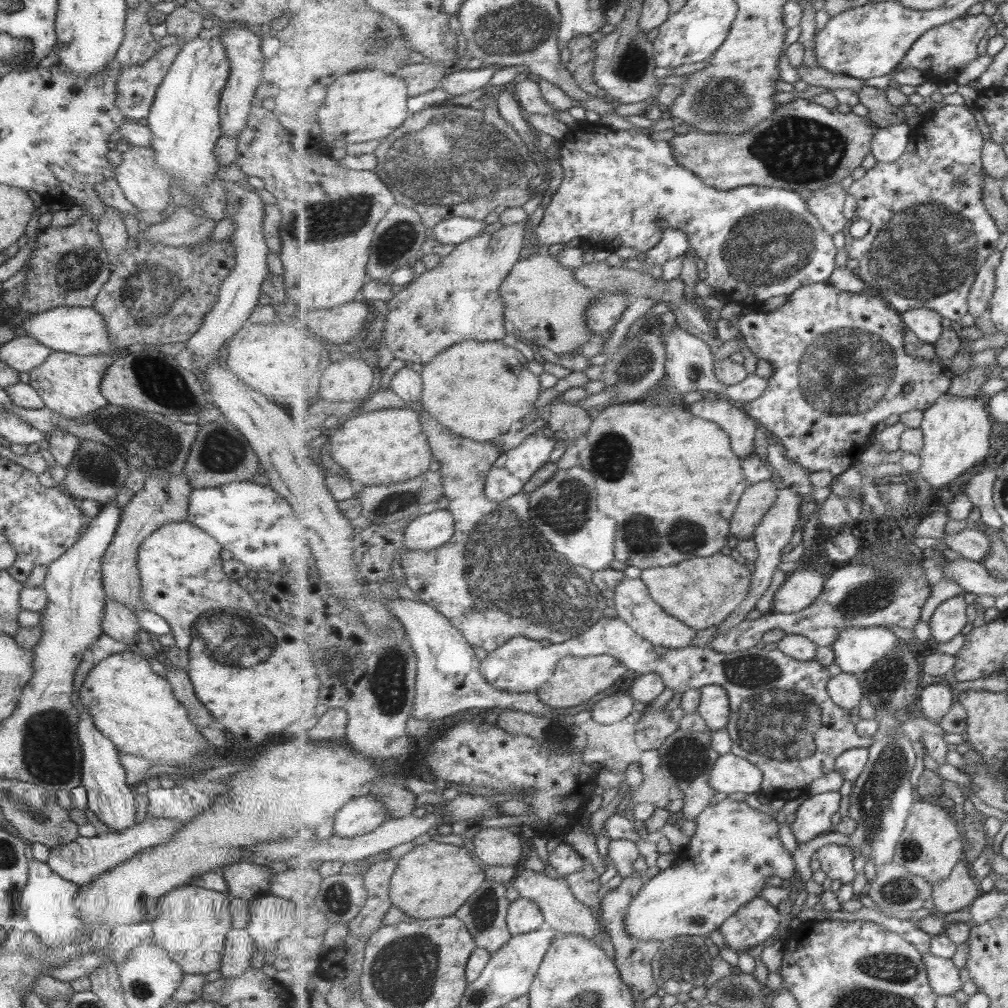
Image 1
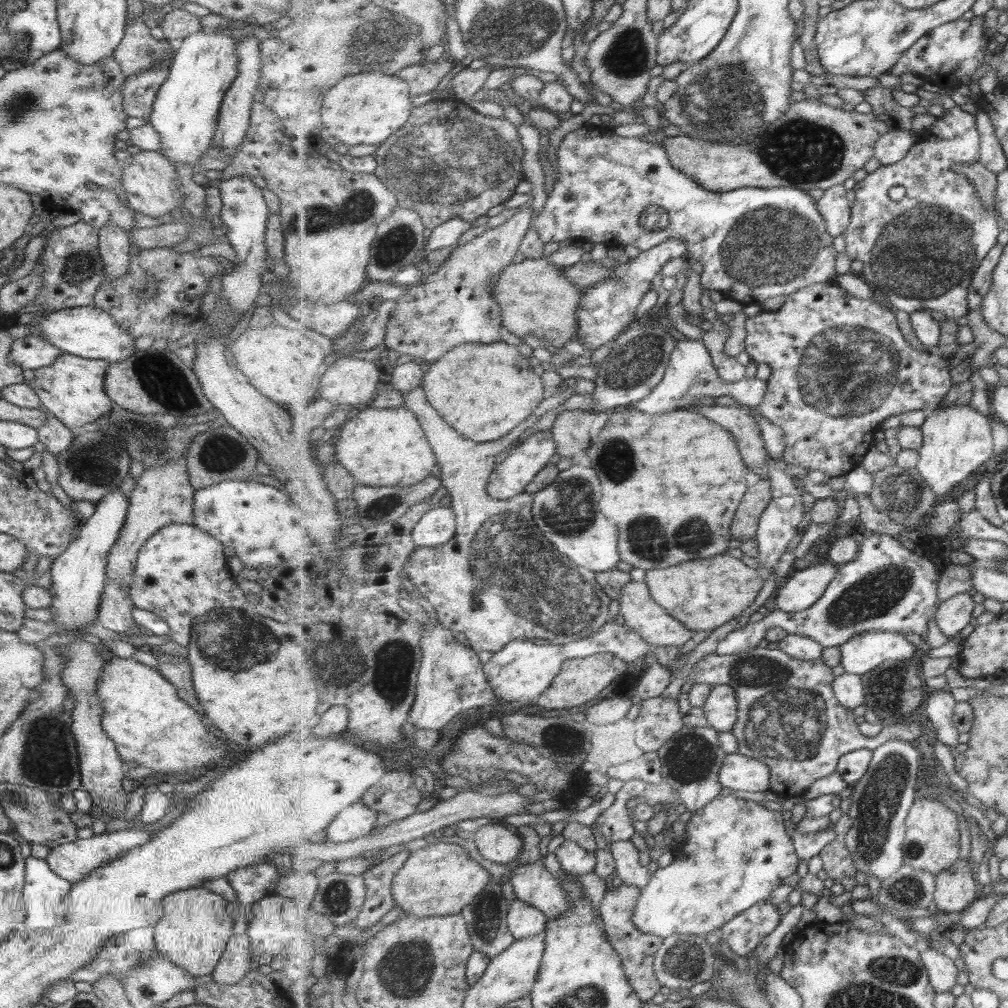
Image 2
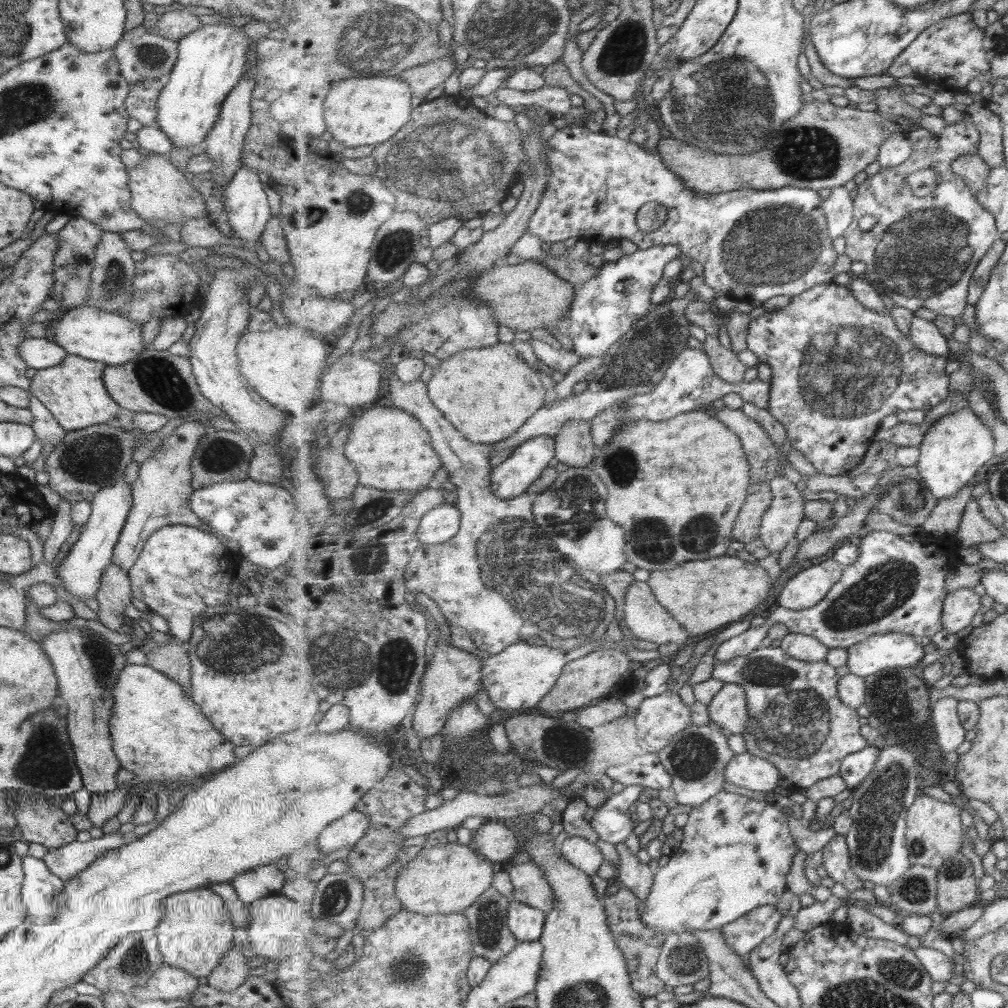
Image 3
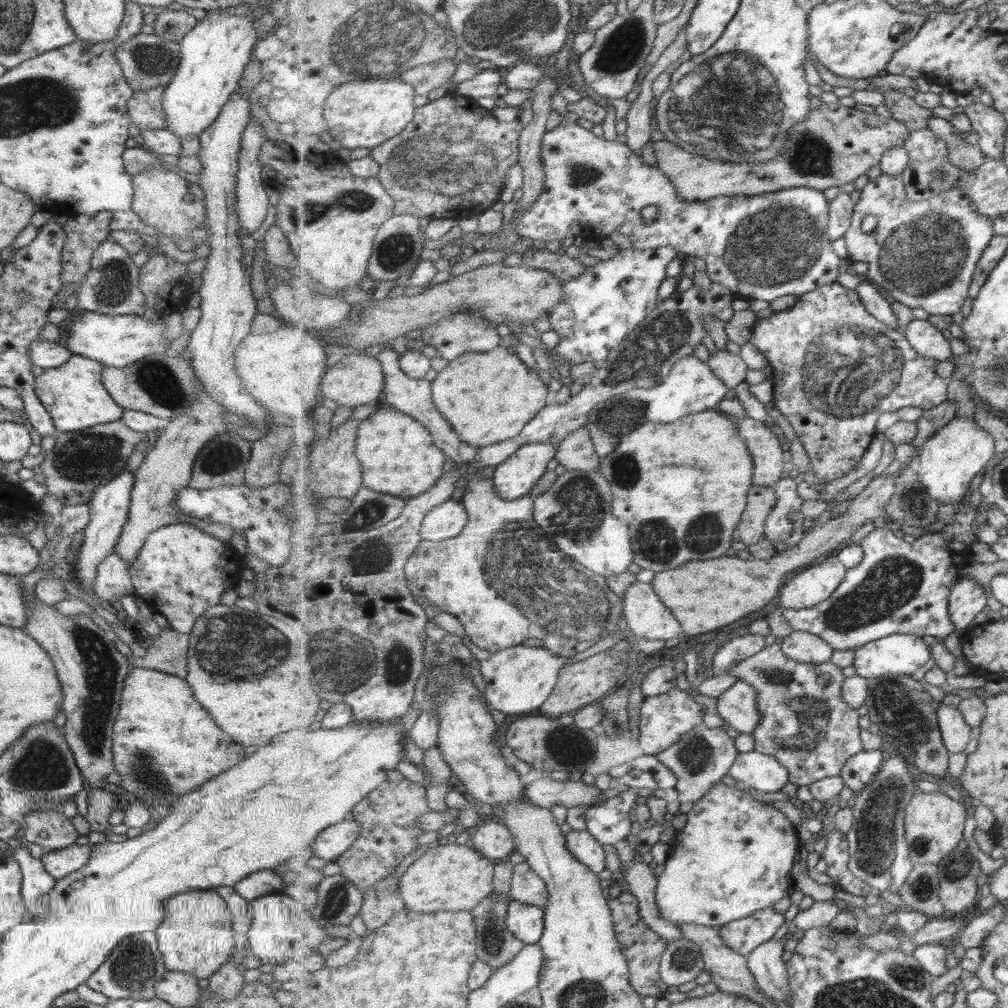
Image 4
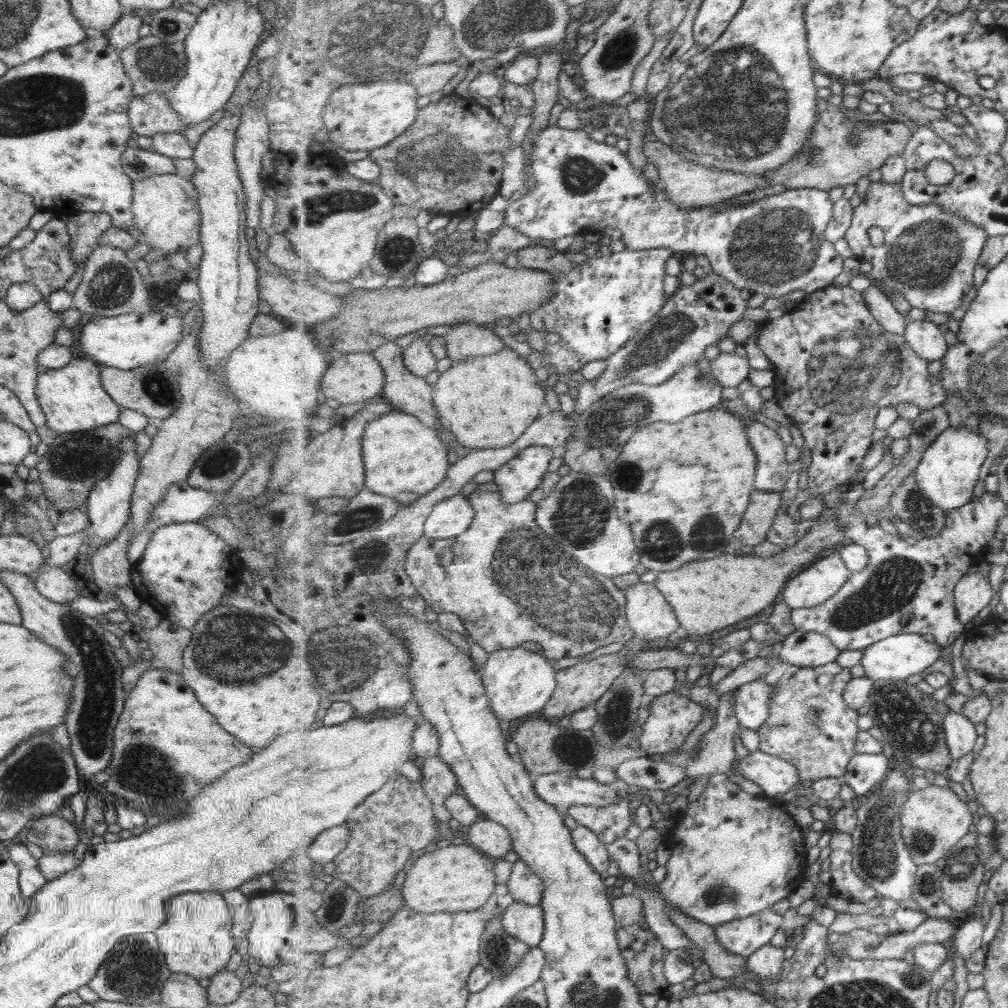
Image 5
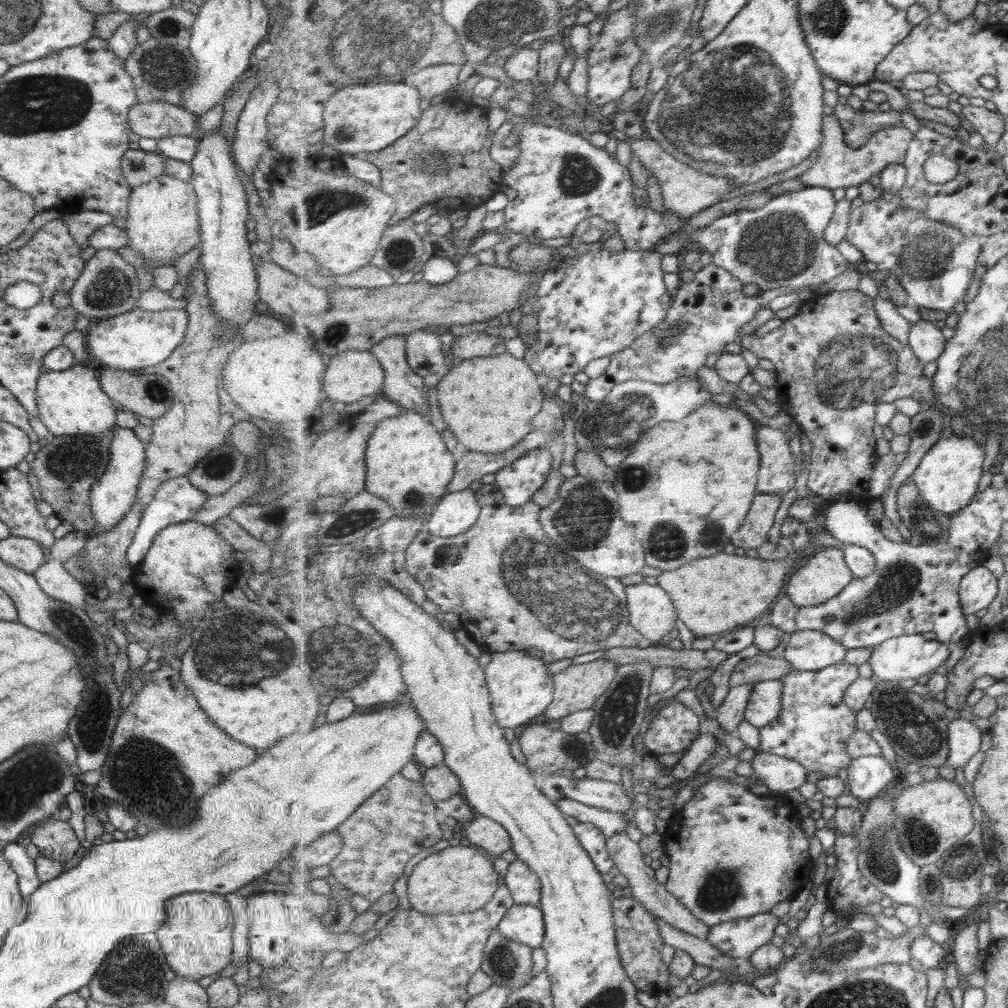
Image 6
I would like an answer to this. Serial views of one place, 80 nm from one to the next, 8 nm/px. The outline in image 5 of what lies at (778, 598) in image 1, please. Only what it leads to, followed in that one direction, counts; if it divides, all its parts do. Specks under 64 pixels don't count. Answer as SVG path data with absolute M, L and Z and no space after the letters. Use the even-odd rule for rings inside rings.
M836 549L789 579L781 599L793 609L811 608L837 595L851 576L852 571L842 560L839 549Z

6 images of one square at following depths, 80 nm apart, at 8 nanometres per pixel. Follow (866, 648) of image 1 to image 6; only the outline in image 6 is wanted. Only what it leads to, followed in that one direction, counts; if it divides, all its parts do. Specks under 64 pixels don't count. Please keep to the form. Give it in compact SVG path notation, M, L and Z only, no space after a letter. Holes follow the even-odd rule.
M906 634L895 638L890 638L874 648L868 664L872 668L874 676L883 681L896 682L898 680L907 680L912 678L916 680L921 676L929 677L937 671L937 668L947 662L949 654L951 654L951 644L939 642L938 639L926 640L922 634L912 635Z

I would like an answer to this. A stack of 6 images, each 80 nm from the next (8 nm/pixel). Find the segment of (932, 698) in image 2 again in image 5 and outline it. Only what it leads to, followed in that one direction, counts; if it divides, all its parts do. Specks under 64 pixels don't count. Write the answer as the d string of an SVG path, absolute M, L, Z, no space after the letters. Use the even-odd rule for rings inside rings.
M951 712L944 719L946 741L954 760L969 754L977 742L975 723L961 712Z

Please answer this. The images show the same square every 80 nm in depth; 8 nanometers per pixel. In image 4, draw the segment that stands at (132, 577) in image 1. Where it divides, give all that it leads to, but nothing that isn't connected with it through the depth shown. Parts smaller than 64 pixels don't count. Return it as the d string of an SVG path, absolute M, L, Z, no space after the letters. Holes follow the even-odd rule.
M194 379L194 402L181 416L171 418L163 422L161 434L157 437L155 446L141 465L134 472L133 486L130 492L130 506L128 509L127 522L122 526L114 553L127 563L127 566L135 563L139 549L143 546L146 536L157 528L168 524L187 523L201 530L217 540L227 542L233 534L233 530L209 520L199 520L183 513L178 513L173 508L175 497L181 489L189 485L191 470L197 452L217 434L226 433L227 422L223 413L227 410L217 404Z

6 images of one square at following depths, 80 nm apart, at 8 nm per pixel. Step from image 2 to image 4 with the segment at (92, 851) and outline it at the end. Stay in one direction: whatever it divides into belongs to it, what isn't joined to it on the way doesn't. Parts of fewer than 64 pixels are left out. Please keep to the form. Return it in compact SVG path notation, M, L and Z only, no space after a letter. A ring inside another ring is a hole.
M71 843L68 847L46 851L41 855L45 872L55 880L61 880L70 872L75 872L89 860L93 843L79 845Z

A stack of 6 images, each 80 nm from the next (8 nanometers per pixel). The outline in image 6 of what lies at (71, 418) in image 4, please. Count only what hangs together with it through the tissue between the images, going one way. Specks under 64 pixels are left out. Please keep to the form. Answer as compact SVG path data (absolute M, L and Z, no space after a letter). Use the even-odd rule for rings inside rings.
M72 364L62 371L47 370L36 378L35 400L39 422L47 429L49 437L69 435L93 435L107 432L115 426L117 409L112 400L100 389L98 370L83 364Z

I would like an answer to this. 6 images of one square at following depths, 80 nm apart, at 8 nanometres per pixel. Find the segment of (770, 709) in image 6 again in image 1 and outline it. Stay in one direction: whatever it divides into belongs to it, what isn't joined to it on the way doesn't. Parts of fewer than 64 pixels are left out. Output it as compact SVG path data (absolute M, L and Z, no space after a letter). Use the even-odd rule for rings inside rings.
M709 685L700 688L701 704L698 713L710 730L723 730L731 719L731 702L726 688Z

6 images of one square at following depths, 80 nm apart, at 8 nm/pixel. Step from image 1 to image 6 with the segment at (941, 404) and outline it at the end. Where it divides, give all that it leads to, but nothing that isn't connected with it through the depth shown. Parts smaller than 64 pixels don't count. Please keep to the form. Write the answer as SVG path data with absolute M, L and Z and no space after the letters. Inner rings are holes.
M941 438L919 464L912 479L925 502L935 510L953 516L969 506L979 493L979 482L983 478L986 452L973 438Z

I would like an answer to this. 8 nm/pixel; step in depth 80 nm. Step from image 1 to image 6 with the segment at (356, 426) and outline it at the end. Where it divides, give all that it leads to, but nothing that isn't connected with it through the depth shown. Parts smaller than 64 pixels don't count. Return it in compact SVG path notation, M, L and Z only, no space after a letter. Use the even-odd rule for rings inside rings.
M403 411L399 416L383 420L378 428L375 428L375 432L371 434L369 444L367 444L366 466L366 491L385 500L393 508L395 517L423 515L426 518L424 530L427 530L429 519L437 508L437 504L443 500L446 494L449 494L449 485L457 470L455 458L447 450L441 434L422 414L413 411Z

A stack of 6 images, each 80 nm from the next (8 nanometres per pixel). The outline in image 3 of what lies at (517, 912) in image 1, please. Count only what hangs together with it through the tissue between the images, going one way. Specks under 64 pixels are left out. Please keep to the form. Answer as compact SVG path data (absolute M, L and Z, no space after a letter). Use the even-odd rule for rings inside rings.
M514 899L511 900L507 923L511 933L519 942L539 941L546 928L546 919L545 912Z

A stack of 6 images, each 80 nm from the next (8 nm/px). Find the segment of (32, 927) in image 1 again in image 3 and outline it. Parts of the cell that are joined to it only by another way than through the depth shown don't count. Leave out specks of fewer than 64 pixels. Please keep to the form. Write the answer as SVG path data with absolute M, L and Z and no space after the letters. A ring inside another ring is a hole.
M26 855L21 859L22 871L24 872L24 879L22 880L22 887L20 888L21 904L26 908L28 913L28 920L37 924L43 922L51 922L55 917L52 904L56 894L61 892L64 881L58 879L41 859L33 858Z

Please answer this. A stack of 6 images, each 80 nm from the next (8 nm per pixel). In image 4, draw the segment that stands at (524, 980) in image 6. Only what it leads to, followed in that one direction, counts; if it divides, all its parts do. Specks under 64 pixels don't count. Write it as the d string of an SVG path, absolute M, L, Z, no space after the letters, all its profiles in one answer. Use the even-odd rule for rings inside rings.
M493 892L473 911L477 921L477 954L493 970L505 968L526 946L507 929L508 904Z

